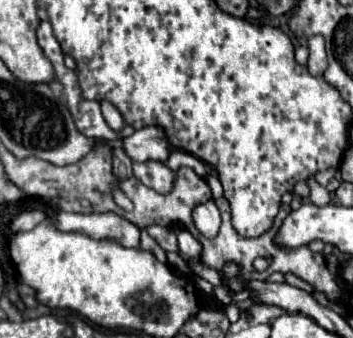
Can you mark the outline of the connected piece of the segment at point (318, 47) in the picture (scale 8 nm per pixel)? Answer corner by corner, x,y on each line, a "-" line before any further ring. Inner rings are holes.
311,36
307,40
309,44
309,62
307,68
313,76
321,76
327,68
327,56
325,56
325,42
321,36

